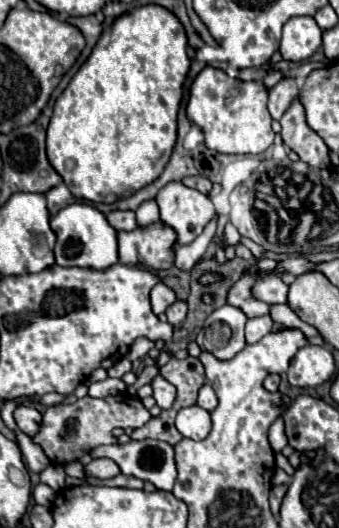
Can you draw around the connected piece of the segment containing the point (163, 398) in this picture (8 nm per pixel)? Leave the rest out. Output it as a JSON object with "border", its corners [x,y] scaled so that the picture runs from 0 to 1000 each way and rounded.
{"border":[[[463,712],[463,716],[445,723],[445,731],[451,731],[451,754],[463,758],[463,769],[469,769],[475,777],[499,777],[499,773],[510,769],[516,750],[522,750],[516,731],[499,727],[493,720],[481,720],[475,712]]]}

